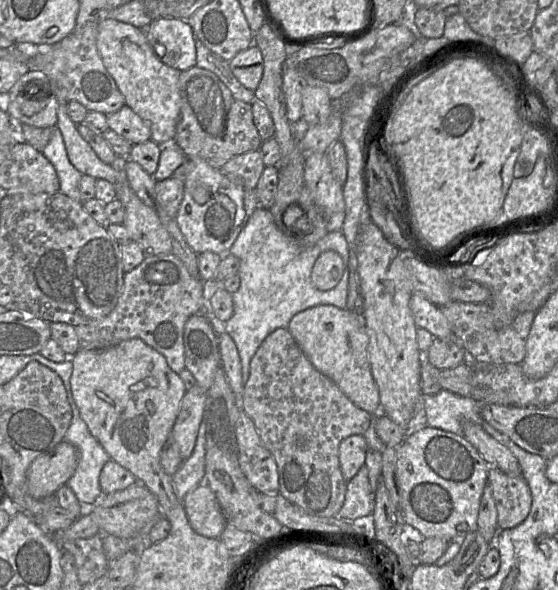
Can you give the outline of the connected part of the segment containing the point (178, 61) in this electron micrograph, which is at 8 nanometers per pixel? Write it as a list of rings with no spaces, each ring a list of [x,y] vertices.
[[[159,18],[143,30],[153,53],[164,64],[181,72],[196,66],[196,38],[188,20]]]

